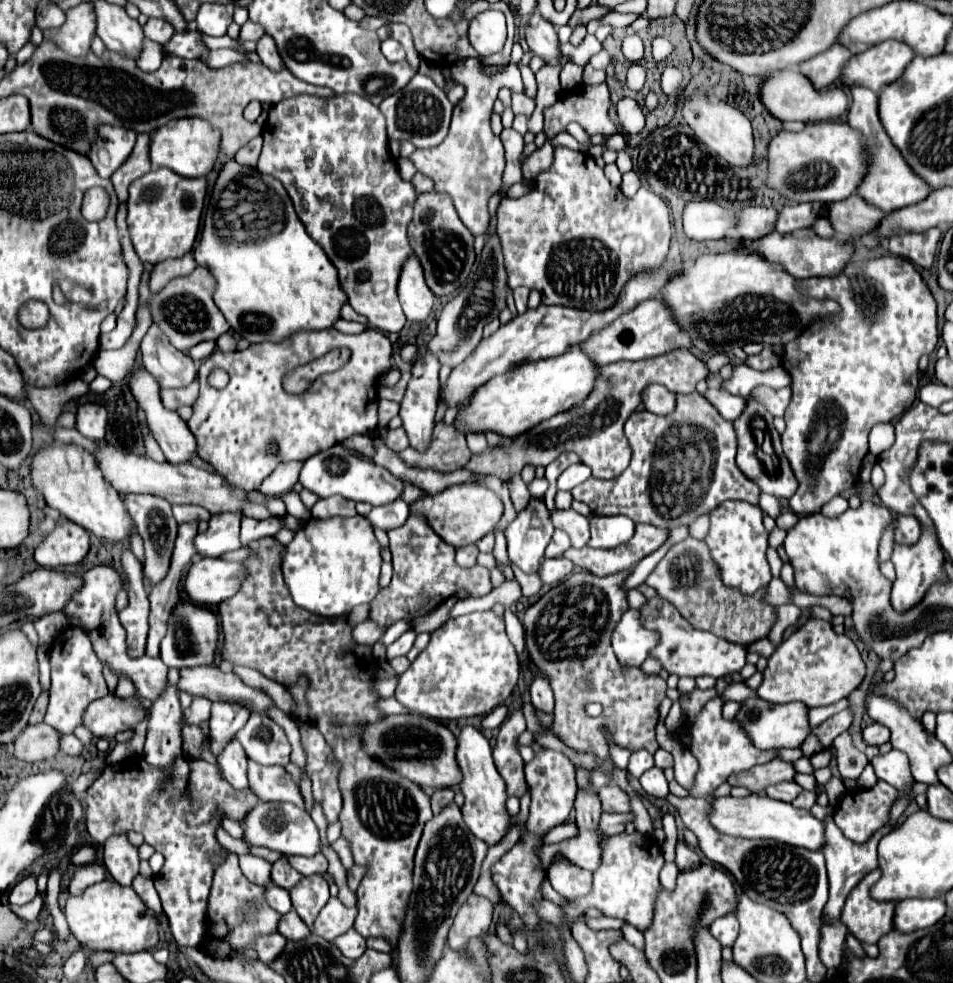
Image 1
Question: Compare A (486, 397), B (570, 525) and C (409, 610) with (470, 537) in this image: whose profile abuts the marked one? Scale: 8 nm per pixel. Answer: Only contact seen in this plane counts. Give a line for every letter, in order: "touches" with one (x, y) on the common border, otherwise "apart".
A: apart
B: apart
C: touches (434, 530)

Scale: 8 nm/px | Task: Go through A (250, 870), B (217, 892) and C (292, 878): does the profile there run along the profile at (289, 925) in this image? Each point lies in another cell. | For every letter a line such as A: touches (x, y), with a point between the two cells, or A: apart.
A: apart
B: touches (278, 922)
C: apart

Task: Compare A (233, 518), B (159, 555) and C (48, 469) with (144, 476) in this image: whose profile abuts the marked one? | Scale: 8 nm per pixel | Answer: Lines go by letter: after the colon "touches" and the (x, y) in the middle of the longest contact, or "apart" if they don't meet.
A: touches (226, 511)
B: touches (153, 494)
C: touches (102, 473)

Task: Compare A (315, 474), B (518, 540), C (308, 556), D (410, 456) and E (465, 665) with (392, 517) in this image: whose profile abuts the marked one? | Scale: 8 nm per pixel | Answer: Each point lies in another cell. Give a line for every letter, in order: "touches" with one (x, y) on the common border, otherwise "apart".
A: touches (387, 504)
B: apart
C: touches (369, 522)
D: apart
E: apart

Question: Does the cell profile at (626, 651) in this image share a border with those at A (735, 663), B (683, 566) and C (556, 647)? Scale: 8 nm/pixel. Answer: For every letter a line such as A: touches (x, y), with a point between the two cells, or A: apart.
A: touches (650, 628)
B: apart
C: touches (612, 646)

